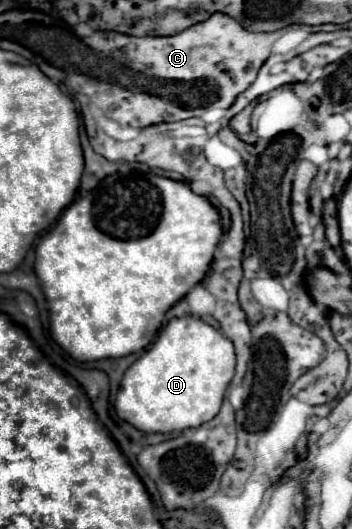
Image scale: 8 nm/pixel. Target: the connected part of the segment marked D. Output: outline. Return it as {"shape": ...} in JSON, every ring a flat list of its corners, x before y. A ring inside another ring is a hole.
{"shape":[[198,317,170,319,170,323,158,333,158,339,144,351,144,355,126,369,114,401,116,413,144,433,174,433,190,427,200,427,220,411,226,387,234,377,234,367,234,345,230,339,226,339,226,335]]}

